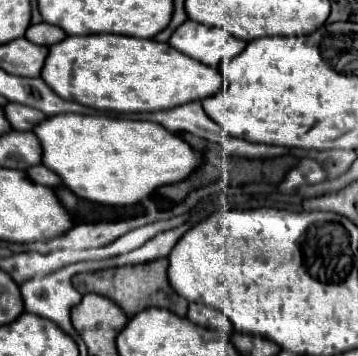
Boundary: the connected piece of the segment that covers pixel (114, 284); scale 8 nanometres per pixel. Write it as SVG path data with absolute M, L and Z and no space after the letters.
M156 259L150 263L142 263L142 265L130 265L130 267L116 267L116 269L104 269L104 271L96 271L96 273L80 273L72 277L72 285L80 295L86 293L98 293L104 295L108 299L112 299L124 313L128 319L132 319L134 315L138 315L140 311L148 309L148 307L162 307L172 311L178 317L186 317L186 307L188 303L174 295L168 279L166 279L166 269L168 269L168 259Z

